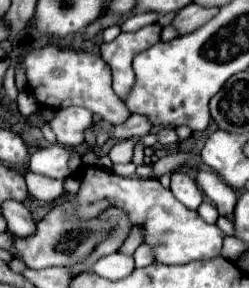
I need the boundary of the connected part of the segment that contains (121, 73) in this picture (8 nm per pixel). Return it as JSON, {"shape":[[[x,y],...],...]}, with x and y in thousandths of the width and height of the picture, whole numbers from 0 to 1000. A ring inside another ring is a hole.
{"shape":[[[602,83],[578,104],[482,118],[450,146],[418,153],[418,208],[450,236],[450,306],[482,340],[498,340],[538,292],[530,201],[627,153],[643,139],[643,104],[635,83]]]}

